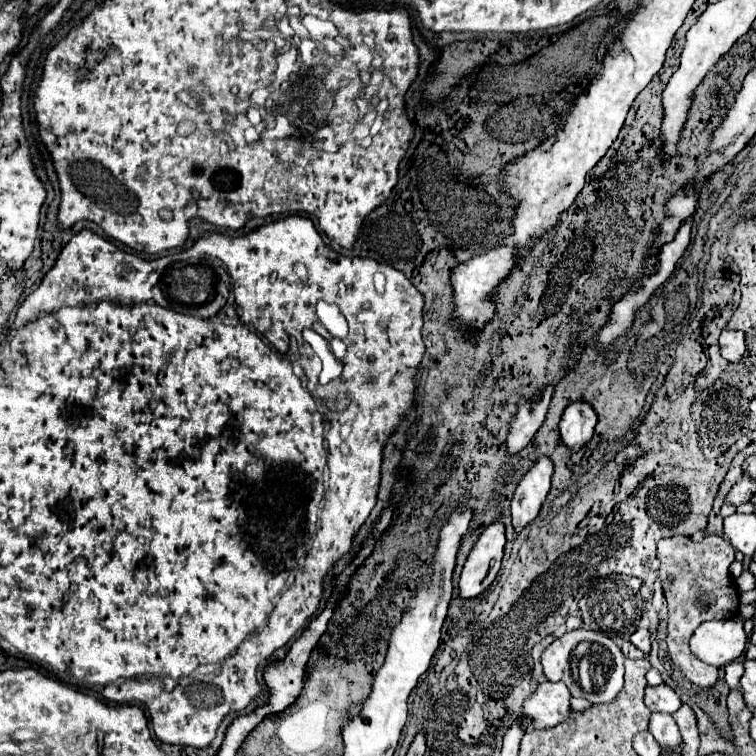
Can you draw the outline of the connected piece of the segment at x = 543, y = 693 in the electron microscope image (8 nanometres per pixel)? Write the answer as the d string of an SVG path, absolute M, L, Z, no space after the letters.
M544 681L538 689L524 701L520 725L526 731L548 729L558 725L568 717L570 711L570 693L562 681L550 683Z

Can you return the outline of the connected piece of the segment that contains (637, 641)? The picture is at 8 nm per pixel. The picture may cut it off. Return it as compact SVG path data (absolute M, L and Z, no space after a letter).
M636 629L636 633L632 633L630 641L632 641L640 651L644 651L644 653L650 651L650 633L648 633L648 629Z

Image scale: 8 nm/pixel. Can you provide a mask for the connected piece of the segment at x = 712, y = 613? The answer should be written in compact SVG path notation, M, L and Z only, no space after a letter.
M676 535L658 543L660 559L660 581L668 603L668 651L672 661L684 671L684 675L698 687L712 687L718 679L718 669L702 663L690 653L688 639L702 621L710 619L732 619L738 615L738 589L728 573L734 561L734 547L718 535L706 535L700 543L688 537Z

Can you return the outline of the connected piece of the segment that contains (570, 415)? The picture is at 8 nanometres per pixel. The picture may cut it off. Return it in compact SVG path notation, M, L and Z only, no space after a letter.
M584 399L570 403L564 413L562 413L562 421L560 421L560 435L562 441L578 451L580 447L584 447L592 435L594 435L594 425L596 425L596 413L592 409L592 405Z

